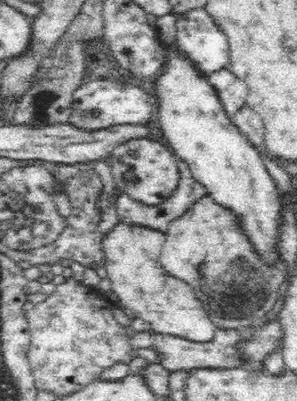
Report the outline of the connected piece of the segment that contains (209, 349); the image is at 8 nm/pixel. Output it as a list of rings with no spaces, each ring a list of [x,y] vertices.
[[[217,327],[216,335],[211,342],[191,342],[182,337],[161,334],[151,329],[151,332],[139,332],[131,336],[130,343],[134,349],[149,348],[157,352],[159,365],[170,374],[191,369],[231,369],[241,366],[240,355],[234,349],[234,344],[241,338],[238,330]]]

